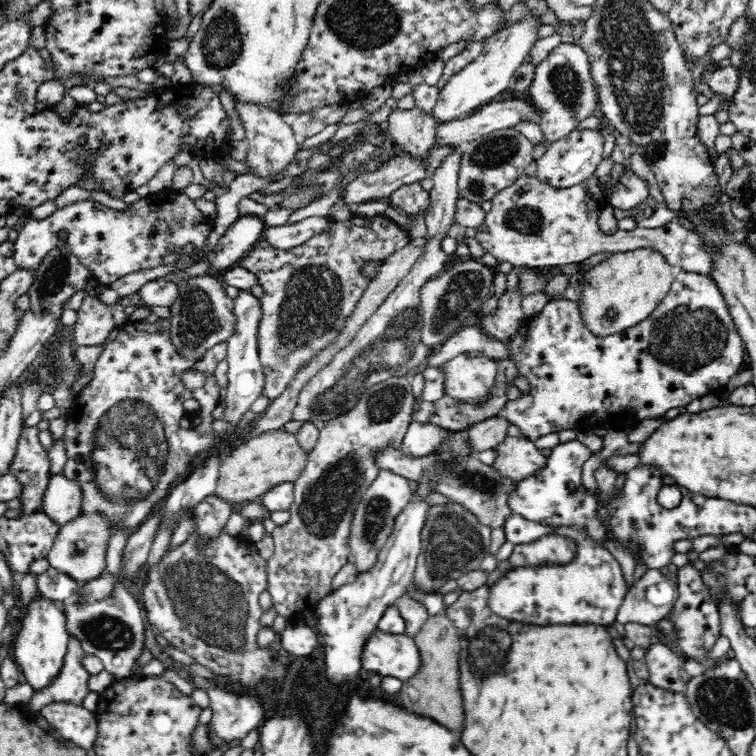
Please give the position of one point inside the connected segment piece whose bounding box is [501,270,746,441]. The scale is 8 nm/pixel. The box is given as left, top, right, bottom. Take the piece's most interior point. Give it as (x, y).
(690, 346)

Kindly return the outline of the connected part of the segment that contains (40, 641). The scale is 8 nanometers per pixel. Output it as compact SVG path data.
M37 596L32 600L21 617L22 629L17 633L14 641L13 655L18 668L22 670L20 676L36 694L44 694L53 688L62 676L68 656L70 637L66 632L65 619L59 605L42 600Z

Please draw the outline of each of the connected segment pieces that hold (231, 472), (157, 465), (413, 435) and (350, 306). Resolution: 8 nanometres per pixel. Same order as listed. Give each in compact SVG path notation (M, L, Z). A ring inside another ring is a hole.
M281 428L252 434L233 445L223 458L212 497L224 501L230 508L259 501L266 491L280 482L295 481L306 464L306 453L298 447L296 436Z
M159 319L155 322L143 321L128 321L118 327L118 335L115 340L109 342L99 355L95 362L95 377L91 383L77 396L71 404L70 412L66 414L68 418L68 426L66 427L65 434L62 436L65 440L65 448L67 449L68 460L63 469L63 473L68 478L79 480L82 485L85 497L83 498L83 510L103 510L109 514L112 526L116 524L125 524L126 526L135 530L143 521L148 518L150 513L153 513L156 508L165 500L171 485L189 472L189 469L206 454L209 454L214 447L218 445L226 445L223 442L223 436L217 437L212 433L213 417L211 412L221 402L220 399L220 384L214 375L216 365L222 359L227 358L227 341L218 342L206 354L205 358L200 360L198 364L191 364L184 360L172 347L170 343L170 321L168 319ZM196 371L204 375L204 384L198 388L188 388L187 384L183 381L185 372Z
M410 424L407 428L398 451L408 458L422 458L427 451L439 440L440 427L432 424Z
M356 215L350 220L346 220L346 222L334 221L331 225L332 228L328 232L317 234L300 246L296 246L289 250L278 250L270 246L270 244L268 244L268 242L264 239L260 239L234 265L254 274L254 277L257 279L257 285L264 290L264 295L259 298L257 349L264 373L262 396L264 396L264 398L268 398L268 400L278 400L278 398L284 394L285 390L289 388L292 382L296 380L297 374L301 373L301 370L309 369L309 366L312 365L314 361L317 361L317 358L321 357L321 354L324 353L326 349L338 350L337 346L340 345L340 340L344 337L345 330L348 329L349 318L356 314L357 306L361 301L362 295L366 292L366 290L368 290L368 286L370 286L373 282L372 278L366 278L366 276L364 276L364 268L366 268L368 264L372 264L372 262L381 262L376 264L376 266L382 266L383 262L389 256L392 256L392 254L397 253L405 246L408 246L409 242L412 240L412 237L407 234L407 231L404 228L394 223L389 217L385 216L375 216L373 218L369 218L368 216L362 217Z

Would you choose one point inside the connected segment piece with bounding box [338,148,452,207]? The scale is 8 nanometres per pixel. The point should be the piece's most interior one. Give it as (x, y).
(400, 171)

